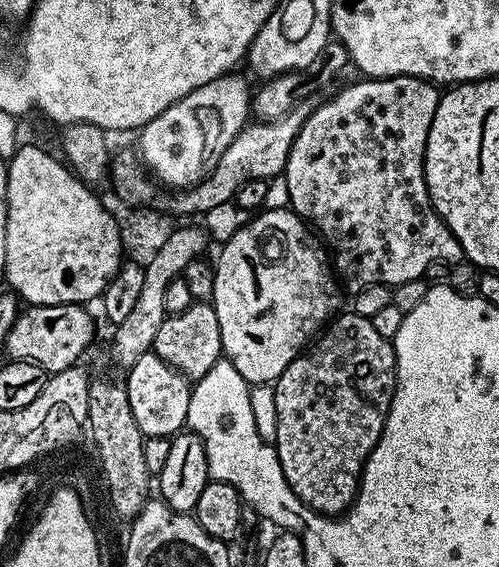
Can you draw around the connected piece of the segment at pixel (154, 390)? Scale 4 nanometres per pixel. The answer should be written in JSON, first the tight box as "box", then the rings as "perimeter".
{"box":[124,351,190,438],"perimeter":[[[152,351],[139,355],[135,364],[128,366],[127,373],[129,377],[124,378],[125,390],[127,399],[131,399],[131,415],[135,415],[135,423],[139,423],[141,436],[172,438],[182,432],[186,428],[190,378],[184,377],[158,353]]]}

